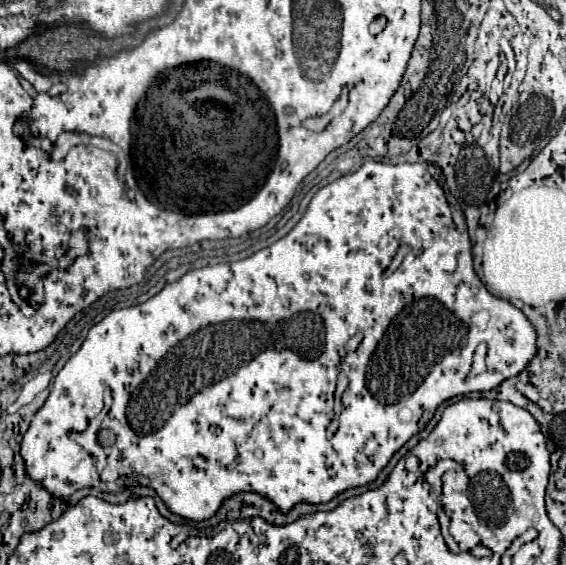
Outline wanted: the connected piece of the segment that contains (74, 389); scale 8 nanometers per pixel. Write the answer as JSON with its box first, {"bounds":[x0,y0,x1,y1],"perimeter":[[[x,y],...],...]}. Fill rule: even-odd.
{"bounds":[22,161,536,521],"perimeter":[[[366,161],[366,163],[364,163],[364,165],[362,165],[362,167],[360,167],[360,169],[358,169],[358,171],[354,171],[354,173],[348,173],[348,175],[342,175],[342,177],[338,177],[338,179],[336,179],[336,181],[332,181],[332,183],[328,183],[328,185],[326,185],[326,187],[322,187],[322,189],[318,189],[318,191],[316,191],[316,195],[314,195],[314,197],[312,197],[312,201],[310,201],[310,205],[308,205],[308,209],[306,209],[306,213],[304,213],[304,215],[302,215],[302,219],[300,219],[300,221],[298,221],[298,225],[296,225],[296,227],[294,227],[294,229],[292,229],[292,231],[290,231],[290,233],[288,233],[288,235],[286,235],[286,237],[282,237],[282,239],[278,239],[278,241],[276,241],[276,243],[274,243],[274,245],[270,245],[270,247],[266,247],[266,249],[260,249],[260,251],[258,251],[258,253],[254,253],[254,255],[250,255],[250,257],[246,257],[246,259],[242,259],[242,261],[234,261],[234,263],[218,263],[218,265],[206,265],[206,267],[200,267],[200,269],[192,269],[192,271],[188,271],[188,273],[184,273],[184,275],[182,275],[182,277],[180,277],[180,279],[176,279],[176,281],[174,281],[174,283],[168,283],[168,285],[166,285],[166,287],[164,287],[164,289],[162,289],[162,291],[160,291],[160,293],[156,293],[156,295],[154,295],[154,297],[150,297],[150,299],[148,299],[148,301],[146,301],[146,303],[142,303],[142,305],[134,305],[134,307],[126,307],[126,309],[118,309],[118,311],[112,311],[112,313],[110,313],[110,315],[106,315],[106,317],[104,317],[104,319],[102,319],[102,321],[100,321],[100,323],[96,323],[96,325],[94,325],[94,327],[92,327],[92,329],[90,329],[90,331],[88,331],[88,335],[86,335],[86,339],[84,339],[84,343],[82,343],[82,347],[80,347],[80,349],[78,349],[78,351],[76,351],[76,353],[74,353],[74,355],[72,355],[72,357],[70,357],[70,359],[68,359],[68,363],[66,363],[66,365],[64,365],[64,367],[62,367],[62,371],[60,371],[60,373],[58,373],[58,375],[56,375],[56,377],[54,377],[54,383],[52,383],[52,389],[50,389],[50,395],[48,395],[48,399],[46,399],[46,403],[44,403],[44,405],[42,405],[42,409],[40,409],[40,411],[38,411],[38,413],[36,413],[36,415],[34,415],[34,419],[32,419],[32,423],[30,423],[30,429],[28,429],[28,431],[26,431],[26,435],[24,435],[24,439],[22,439],[22,457],[24,457],[24,463],[26,463],[26,465],[28,465],[28,477],[32,477],[32,479],[34,479],[34,481],[40,481],[40,485],[44,485],[44,487],[46,487],[46,489],[48,489],[48,491],[50,491],[50,493],[52,493],[52,495],[54,495],[54,497],[64,497],[64,499],[68,499],[68,497],[70,497],[70,495],[72,495],[72,493],[74,493],[74,491],[78,491],[78,489],[82,489],[82,487],[100,487],[100,489],[102,489],[102,491],[108,491],[108,493],[118,493],[118,491],[120,491],[120,487],[122,487],[122,488],[123,488],[123,487],[133,487],[133,486],[136,486],[136,485],[143,485],[143,486],[146,486],[146,485],[148,485],[148,484],[149,484],[149,479],[148,479],[148,478],[146,478],[146,477],[144,477],[144,476],[142,476],[142,475],[148,475],[148,477],[150,477],[150,487],[154,487],[154,491],[156,491],[156,493],[158,493],[158,495],[160,495],[160,497],[162,497],[162,501],[164,501],[164,503],[166,503],[166,505],[168,505],[168,509],[170,509],[170,511],[172,511],[172,513],[176,513],[176,515],[180,515],[180,517],[184,517],[184,519],[192,519],[192,521],[204,521],[204,519],[210,519],[210,517],[212,517],[212,515],[214,515],[214,513],[216,513],[216,511],[218,511],[218,507],[220,507],[220,505],[222,505],[222,501],[224,501],[224,499],[228,499],[228,497],[232,497],[232,495],[236,495],[236,493],[240,493],[240,491],[256,491],[256,493],[260,493],[260,495],[264,495],[264,497],[268,497],[268,499],[270,499],[270,501],[274,501],[274,503],[276,503],[276,507],[278,507],[278,509],[280,509],[280,511],[284,511],[284,513],[286,513],[286,511],[290,511],[290,509],[292,509],[292,505],[296,505],[296,503],[300,503],[300,501],[308,501],[308,503],[326,503],[326,501],[330,501],[330,499],[332,499],[332,497],[336,497],[336,495],[338,495],[338,493],[342,493],[342,491],[346,491],[346,489],[352,489],[352,487],[360,487],[360,485],[366,485],[366,483],[370,483],[370,481],[374,481],[374,479],[376,479],[376,475],[378,475],[378,473],[380,473],[380,471],[382,471],[382,469],[384,469],[384,467],[386,467],[386,463],[388,463],[388,461],[390,461],[390,457],[392,457],[392,455],[394,455],[394,453],[396,453],[396,451],[398,451],[398,449],[400,449],[400,447],[402,447],[402,445],[404,445],[404,443],[406,443],[406,441],[408,441],[408,439],[410,439],[410,437],[412,437],[412,435],[414,435],[414,433],[418,433],[418,431],[422,431],[422,429],[424,429],[424,425],[426,425],[426,423],[428,423],[428,421],[430,421],[430,419],[432,419],[432,417],[434,417],[434,411],[436,411],[436,407],[438,407],[438,405],[440,405],[440,403],[444,403],[444,401],[446,401],[446,399],[450,399],[450,397],[456,397],[456,395],[468,395],[468,393],[470,393],[470,391],[488,391],[488,389],[494,389],[494,387],[498,387],[498,385],[500,385],[500,383],[502,383],[502,381],[504,381],[504,379],[508,379],[508,377],[514,377],[514,375],[518,375],[518,373],[520,373],[520,371],[522,371],[522,369],[524,369],[524,367],[526,367],[526,365],[528,365],[528,363],[530,363],[530,361],[532,361],[532,357],[534,357],[534,355],[536,355],[536,331],[534,331],[534,327],[532,327],[532,323],[530,323],[530,321],[528,321],[528,319],[526,319],[526,315],[524,315],[524,313],[522,313],[522,311],[520,311],[520,309],[518,309],[518,307],[514,307],[514,305],[512,305],[512,303],[508,303],[508,301],[504,301],[504,299],[500,299],[500,297],[496,297],[496,295],[492,295],[492,293],[490,293],[490,291],[488,291],[488,289],[486,289],[486,287],[484,287],[484,283],[482,283],[482,281],[480,281],[480,277],[478,277],[478,275],[476,275],[476,273],[474,273],[474,267],[472,267],[472,245],[470,245],[470,239],[468,239],[468,235],[462,235],[462,233],[458,233],[458,231],[456,231],[456,227],[454,227],[454,221],[452,221],[452,217],[450,217],[450,209],[448,209],[448,201],[446,201],[446,195],[444,195],[444,191],[442,191],[442,187],[440,187],[440,185],[438,185],[438,183],[436,183],[436,181],[434,181],[434,177],[432,177],[432,175],[430,175],[430,173],[428,173],[428,171],[426,171],[426,163],[400,163],[400,165],[390,165],[390,163],[374,163],[374,161]],[[480,311],[486,311],[486,313],[488,313],[488,315],[490,315],[490,317],[488,317],[488,321],[486,321],[486,325],[484,325],[484,327],[482,327],[482,329],[478,329],[478,325],[474,325],[474,323],[472,323],[472,317],[474,317],[474,315],[476,315],[476,313],[480,313]],[[314,335],[324,335],[324,347],[322,347],[322,349],[320,349],[320,351],[318,351],[318,345],[316,345],[316,341],[314,341]],[[480,341],[484,341],[484,343],[486,343],[486,347],[488,347],[488,351],[486,351],[486,365],[488,365],[488,369],[486,369],[486,371],[484,371],[484,373],[480,373],[480,375],[476,375],[476,377],[472,377],[472,379],[470,379],[470,381],[466,381],[466,373],[468,373],[468,371],[470,371],[470,363],[472,363],[472,355],[474,355],[474,349],[476,349],[476,347],[478,347],[478,343],[480,343]],[[298,347],[302,347],[302,349],[304,349],[304,347],[306,347],[306,349],[312,349],[312,351],[318,351],[318,353],[316,353],[316,355],[314,355],[314,353],[312,353],[312,355],[304,355],[304,357],[298,357]],[[342,357],[344,357],[344,361],[346,361],[346,363],[344,363],[344,371],[346,371],[346,375],[348,375],[348,377],[350,377],[350,378],[348,378],[348,379],[347,379],[347,377],[346,377],[346,376],[344,376],[344,375],[345,375],[345,374],[344,374],[344,373],[343,373],[343,372],[341,372],[341,371],[340,371],[340,372],[339,372],[339,375],[338,375],[338,371],[336,371],[336,367],[338,367],[338,363],[340,363],[340,359],[342,359]],[[105,417],[106,417],[106,425],[108,425],[108,429],[110,429],[110,431],[114,431],[114,435],[116,435],[116,441],[114,441],[114,445],[112,445],[112,447],[108,447],[108,449],[106,449],[106,455],[108,455],[108,465],[106,465],[106,456],[105,456],[105,453],[104,453],[104,449],[103,449],[103,447],[102,447],[102,446],[101,446],[101,445],[100,445],[100,443],[99,443],[99,442],[98,442],[98,439],[97,439],[97,438],[98,438],[98,433],[99,433],[99,432],[100,432],[100,430],[101,430],[101,429],[102,429],[102,427],[101,427],[101,425],[102,425],[102,421],[103,421],[103,420],[104,420],[104,418],[105,418]],[[70,433],[80,433],[80,434],[77,434],[77,435],[76,435],[76,439],[75,439],[75,440],[76,440],[76,441],[74,441],[74,439],[70,439],[70,437],[68,437],[68,435],[70,435]],[[105,465],[106,465],[106,469],[104,469],[104,479],[103,479],[103,481],[102,481],[102,480],[101,480],[101,476],[100,476],[100,475],[99,475],[99,474],[98,474],[98,472],[97,472],[97,469],[98,469],[98,471],[99,471],[99,472],[101,472],[101,471],[102,471],[102,470],[103,470],[103,466],[105,466]]]}

